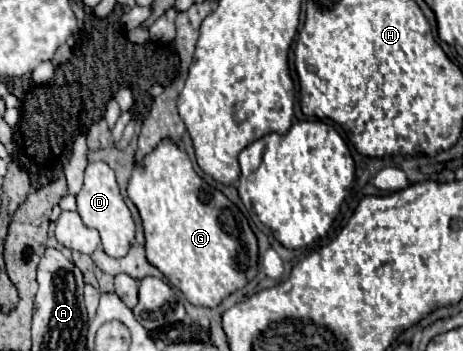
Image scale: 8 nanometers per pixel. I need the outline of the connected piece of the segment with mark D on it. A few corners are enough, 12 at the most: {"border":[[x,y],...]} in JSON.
{"border":[[90,162],[76,208],[108,256],[134,240],[134,220],[114,172]]}

